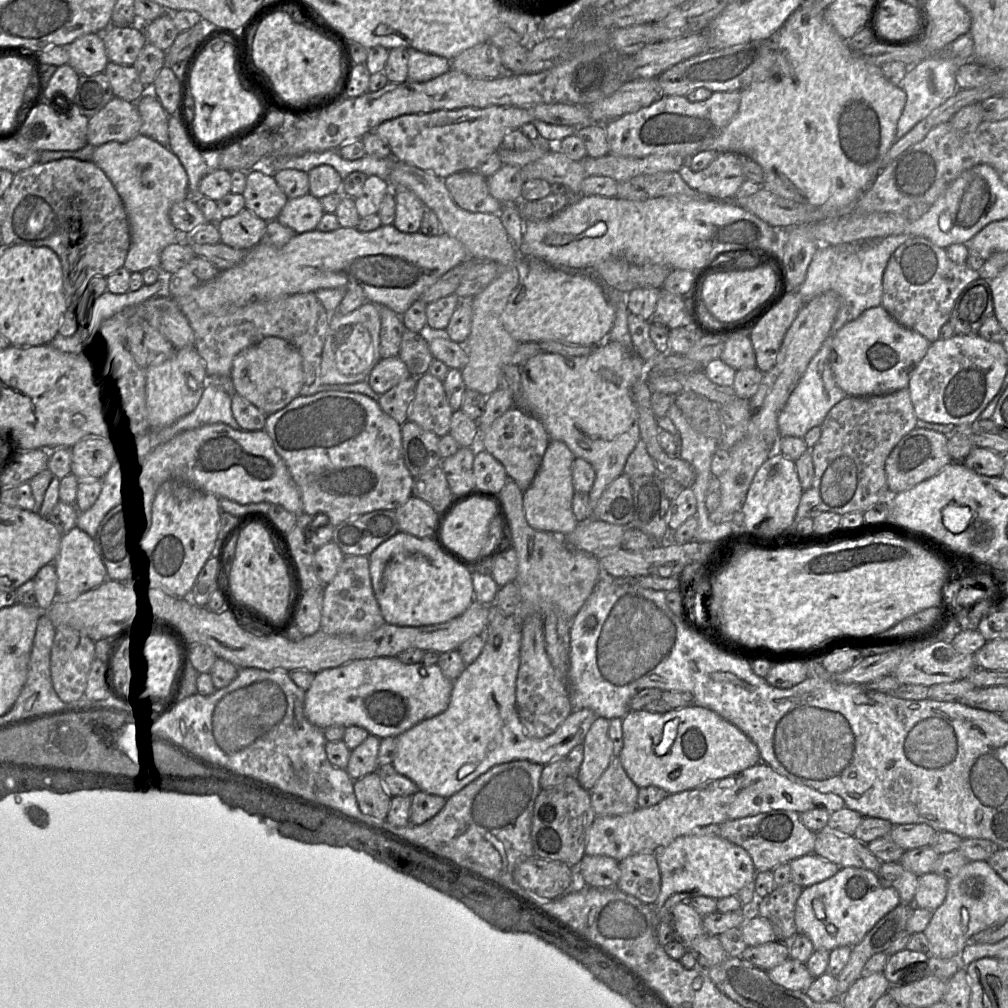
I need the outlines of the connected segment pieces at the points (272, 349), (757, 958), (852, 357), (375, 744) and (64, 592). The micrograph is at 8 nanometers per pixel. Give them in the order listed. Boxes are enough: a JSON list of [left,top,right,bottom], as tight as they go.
[[229,337,304,416],[741,941,789,971],[830,305,929,396],[346,734,380,780],[53,526,107,599]]

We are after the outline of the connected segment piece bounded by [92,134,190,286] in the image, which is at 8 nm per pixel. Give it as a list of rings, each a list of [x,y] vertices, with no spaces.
[[[139,134],[135,138],[133,138],[132,140],[126,143],[119,143],[119,142],[112,141],[112,142],[108,142],[106,144],[96,147],[93,153],[93,156],[92,156],[92,162],[106,173],[106,175],[109,177],[109,179],[115,186],[116,190],[118,191],[126,207],[128,221],[129,221],[129,225],[131,229],[131,247],[130,247],[130,250],[126,258],[125,268],[127,269],[127,274],[130,278],[130,281],[142,281],[144,277],[146,276],[159,276],[160,275],[160,285],[162,286],[161,284],[161,279],[162,279],[161,254],[164,251],[164,249],[168,247],[169,245],[178,243],[180,241],[184,241],[181,238],[181,236],[178,234],[173,224],[171,223],[171,220],[169,217],[169,211],[175,203],[178,203],[190,197],[188,175],[183,165],[181,164],[178,157],[169,149],[168,146],[162,146],[157,141],[153,140],[150,137],[145,136],[144,134]]]

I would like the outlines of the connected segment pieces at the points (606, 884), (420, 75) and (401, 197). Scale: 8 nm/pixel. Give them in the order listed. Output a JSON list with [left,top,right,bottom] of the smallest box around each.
[[578,854,619,888],[408,49,450,82],[392,188,426,233]]

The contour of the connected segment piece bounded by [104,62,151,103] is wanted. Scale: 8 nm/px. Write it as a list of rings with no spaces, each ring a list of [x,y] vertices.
[[[109,62],[104,73],[110,81],[115,97],[137,103],[144,94],[150,91],[151,87],[147,87],[141,82],[138,72],[133,66]]]

